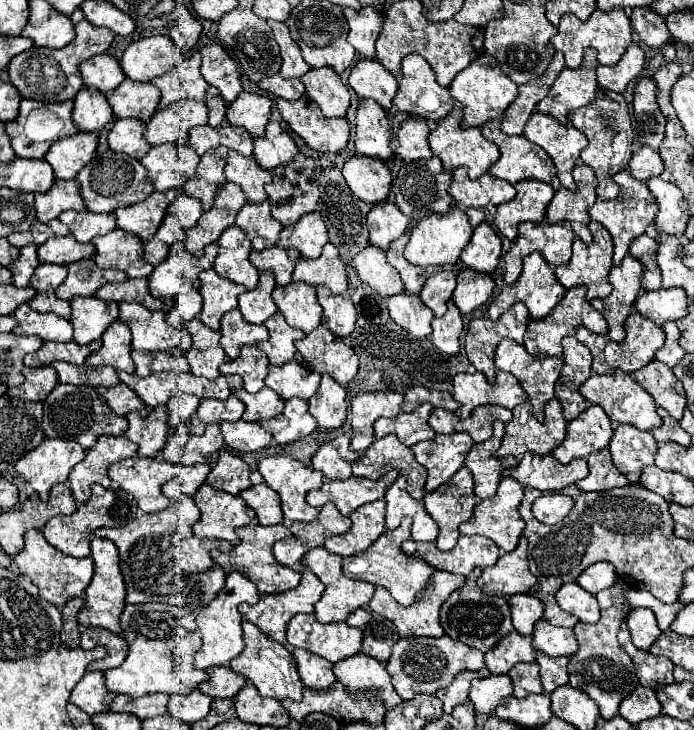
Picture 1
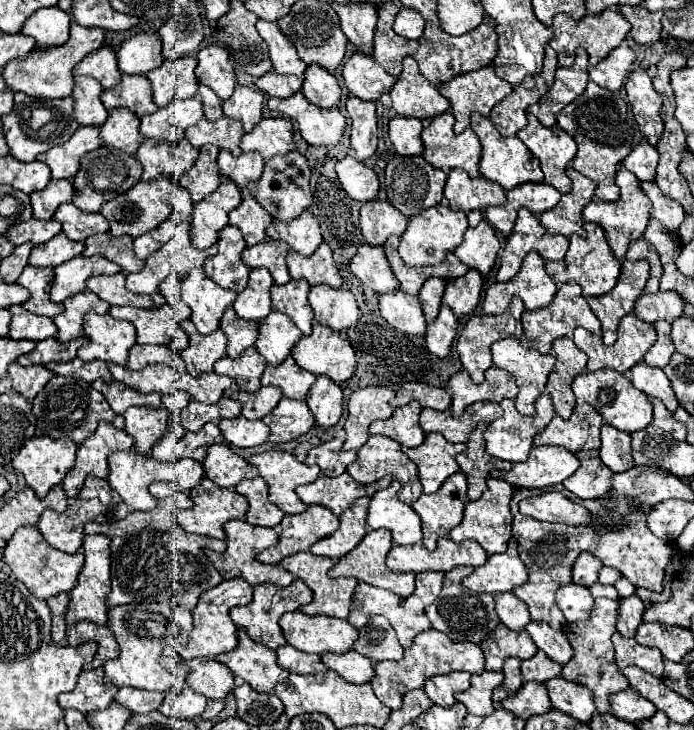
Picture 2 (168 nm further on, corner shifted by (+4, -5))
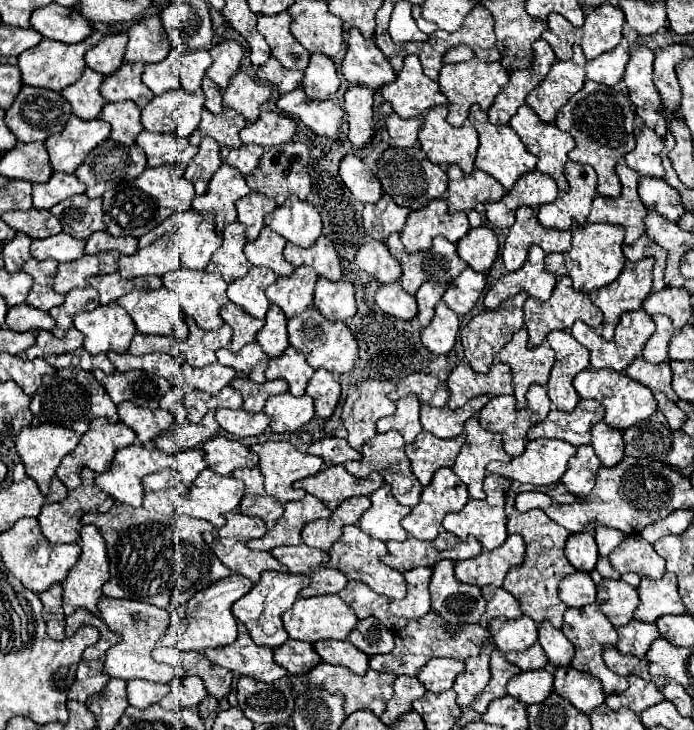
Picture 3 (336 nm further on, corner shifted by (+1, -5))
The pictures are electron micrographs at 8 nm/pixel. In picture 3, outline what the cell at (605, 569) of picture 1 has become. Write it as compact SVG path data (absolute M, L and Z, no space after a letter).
M593 523L587 525L587 531L571 533L565 543L565 557L577 571L583 571L583 573L589 573L591 569L595 569L595 563L599 557L597 543L593 537L595 531L591 531L591 525Z

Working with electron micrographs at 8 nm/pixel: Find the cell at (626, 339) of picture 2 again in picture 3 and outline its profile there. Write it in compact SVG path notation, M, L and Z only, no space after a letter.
M639 309L639 311L627 311L627 313L621 315L621 321L619 321L617 327L615 327L615 337L613 337L613 341L605 341L597 329L585 325L583 321L575 321L573 327L571 327L571 335L573 335L583 347L589 349L589 353L591 353L591 367L593 367L595 371L605 369L605 367L607 367L607 369L613 369L613 371L623 371L623 369L627 369L629 363L631 363L635 357L641 355L641 351L643 351L647 339L653 335L653 331L655 331L655 323L653 323L653 319L651 319L643 309Z

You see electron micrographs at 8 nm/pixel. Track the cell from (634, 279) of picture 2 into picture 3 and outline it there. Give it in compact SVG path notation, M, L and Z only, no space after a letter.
M645 257L637 263L627 261L613 285L605 285L605 289L597 289L597 293L589 295L591 301L603 311L601 335L605 339L613 339L615 325L625 311L641 309L641 303L651 293L651 271L653 257Z

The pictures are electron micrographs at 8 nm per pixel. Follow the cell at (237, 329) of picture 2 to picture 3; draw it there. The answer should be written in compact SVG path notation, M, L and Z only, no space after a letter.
M229 303L225 307L221 307L219 311L221 319L231 325L233 329L233 337L231 337L231 351L239 351L245 343L255 341L257 331L263 327L261 319L255 319L253 315L245 313L243 309L239 309L237 305Z

